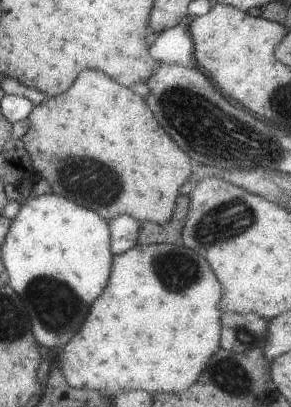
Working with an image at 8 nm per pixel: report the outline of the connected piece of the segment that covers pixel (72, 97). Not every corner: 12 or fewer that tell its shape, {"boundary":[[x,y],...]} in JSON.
{"boundary":[[95,69],[21,140],[53,193],[165,224],[193,172],[145,100]]}

